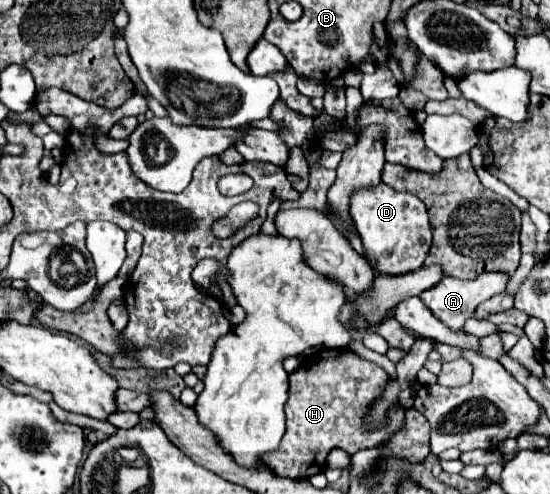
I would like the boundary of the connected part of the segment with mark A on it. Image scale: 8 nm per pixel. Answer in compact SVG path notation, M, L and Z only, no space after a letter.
M486 271L482 273L480 277L476 279L470 279L470 281L462 281L462 279L456 279L456 277L444 277L436 287L432 289L426 289L420 293L420 299L426 303L426 307L442 321L442 323L448 323L450 329L458 331L464 327L464 323L474 315L476 307L482 303L482 301L488 301L492 295L498 295L506 289L506 283L508 283L508 273L502 273L502 271Z

